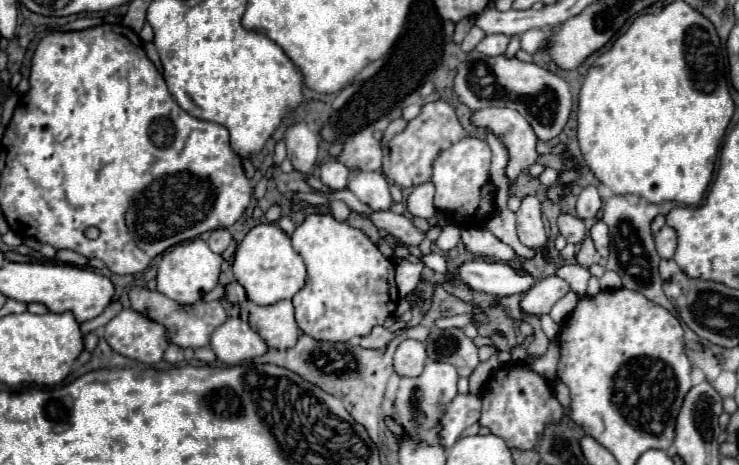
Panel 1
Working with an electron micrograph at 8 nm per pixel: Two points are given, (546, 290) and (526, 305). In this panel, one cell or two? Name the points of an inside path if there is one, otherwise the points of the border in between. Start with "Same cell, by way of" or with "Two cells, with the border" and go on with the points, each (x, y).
Same cell, by way of (536, 300)

